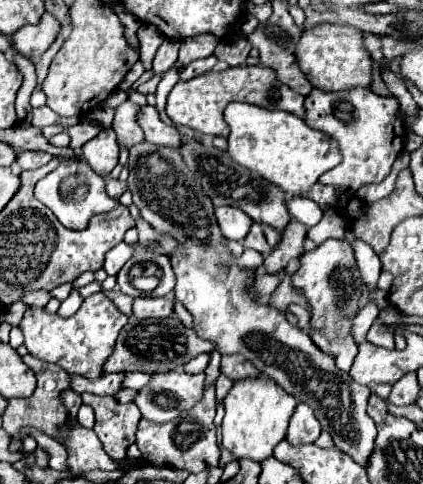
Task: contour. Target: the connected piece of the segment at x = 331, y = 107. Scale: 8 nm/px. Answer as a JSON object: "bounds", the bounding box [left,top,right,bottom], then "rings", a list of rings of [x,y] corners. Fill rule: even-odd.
{"bounds":[305,87,407,219],"rings":[[[317,87],[305,97],[305,123],[313,129],[319,129],[331,135],[341,153],[341,163],[333,167],[319,183],[341,187],[341,201],[337,203],[337,211],[343,217],[355,219],[363,213],[361,201],[353,195],[361,185],[381,183],[389,173],[403,149],[403,141],[407,139],[407,129],[403,123],[403,115],[399,109],[399,99],[395,95],[383,97],[371,91],[371,87],[353,87],[341,91],[321,91]]]}

